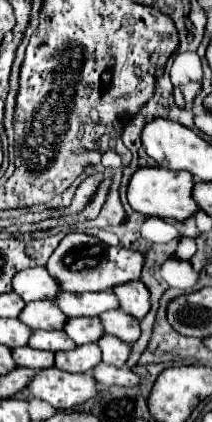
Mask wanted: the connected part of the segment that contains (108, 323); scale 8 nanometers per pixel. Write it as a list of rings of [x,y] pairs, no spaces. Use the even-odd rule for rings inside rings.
[[[121,309],[107,311],[107,315],[101,315],[101,319],[103,319],[103,327],[107,327],[107,333],[123,339],[125,343],[135,343],[141,335],[139,319],[127,315]]]

